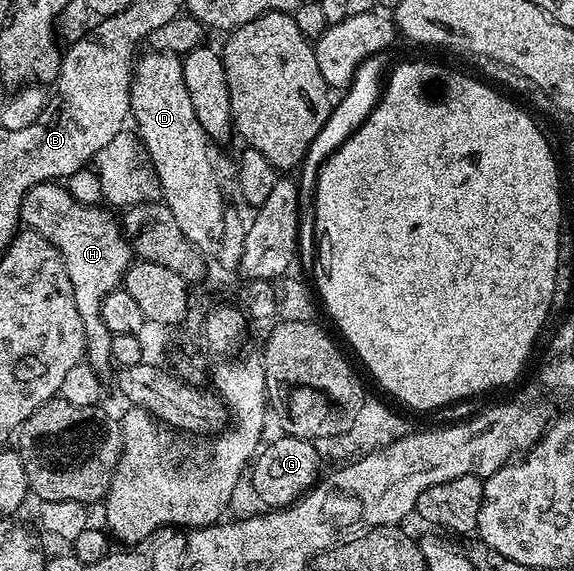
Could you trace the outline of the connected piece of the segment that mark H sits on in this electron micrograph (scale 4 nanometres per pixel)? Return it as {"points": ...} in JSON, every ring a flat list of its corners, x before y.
{"points":[[61,182,36,184,23,198,23,206,21,207,21,224,28,226,34,232,38,232,43,238,47,238,47,242,51,242,51,246,55,246,61,252,67,270,67,278,71,278,71,286,75,294,75,306,79,310,79,318,83,318,85,356,88,364,103,378,110,375,109,368,114,367,114,362,111,354,113,333,107,330,107,326,103,322,101,307,109,294,114,292,116,288,122,287,129,265,135,260,130,241,127,239,118,217,116,215,113,217,108,211,112,212,105,206,79,202,70,194,68,187]]}

